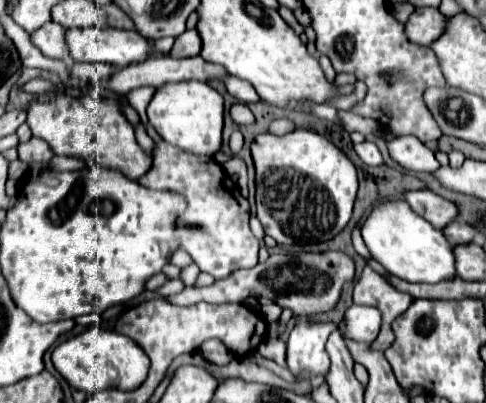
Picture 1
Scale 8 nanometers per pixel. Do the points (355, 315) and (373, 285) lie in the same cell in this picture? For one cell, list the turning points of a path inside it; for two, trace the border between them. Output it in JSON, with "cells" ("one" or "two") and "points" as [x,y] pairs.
{"cells":"two","points":[[353,304],[373,306],[374,308],[377,308],[380,311],[381,332],[378,334],[376,340],[374,340],[374,342],[371,343]]}

